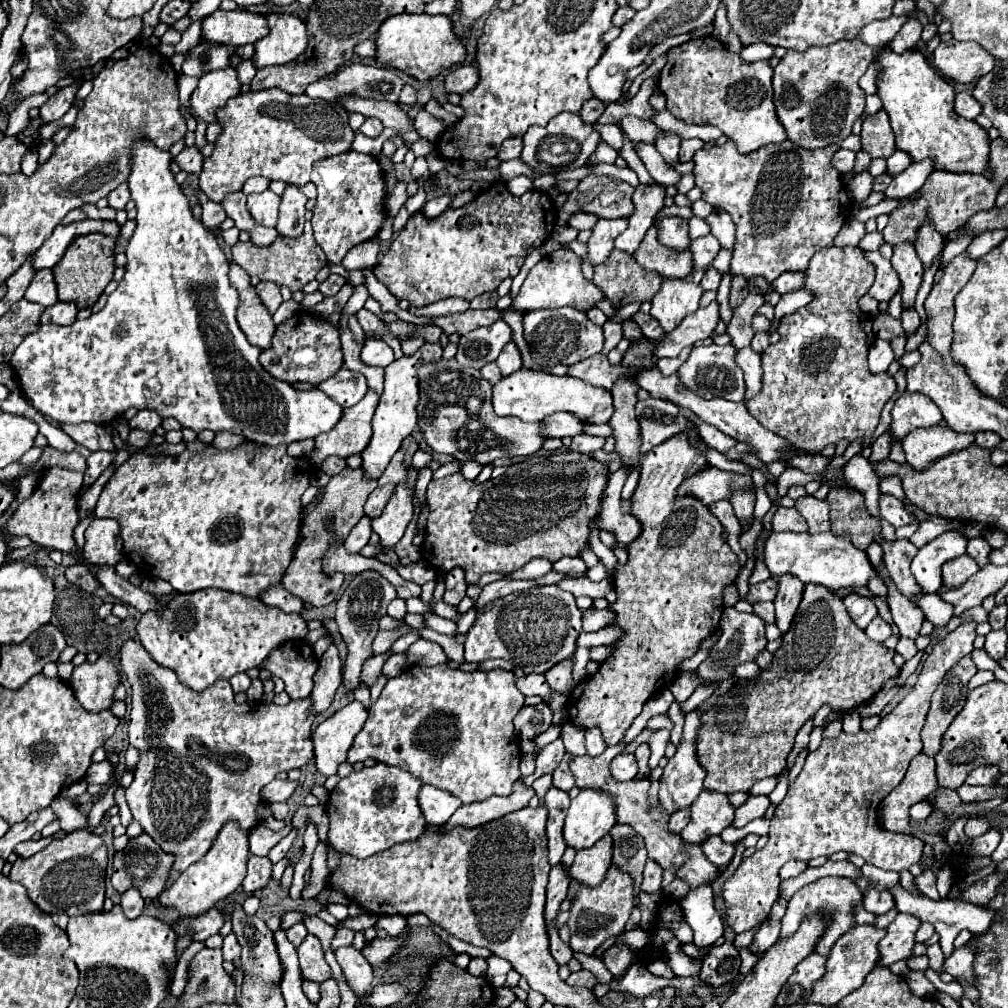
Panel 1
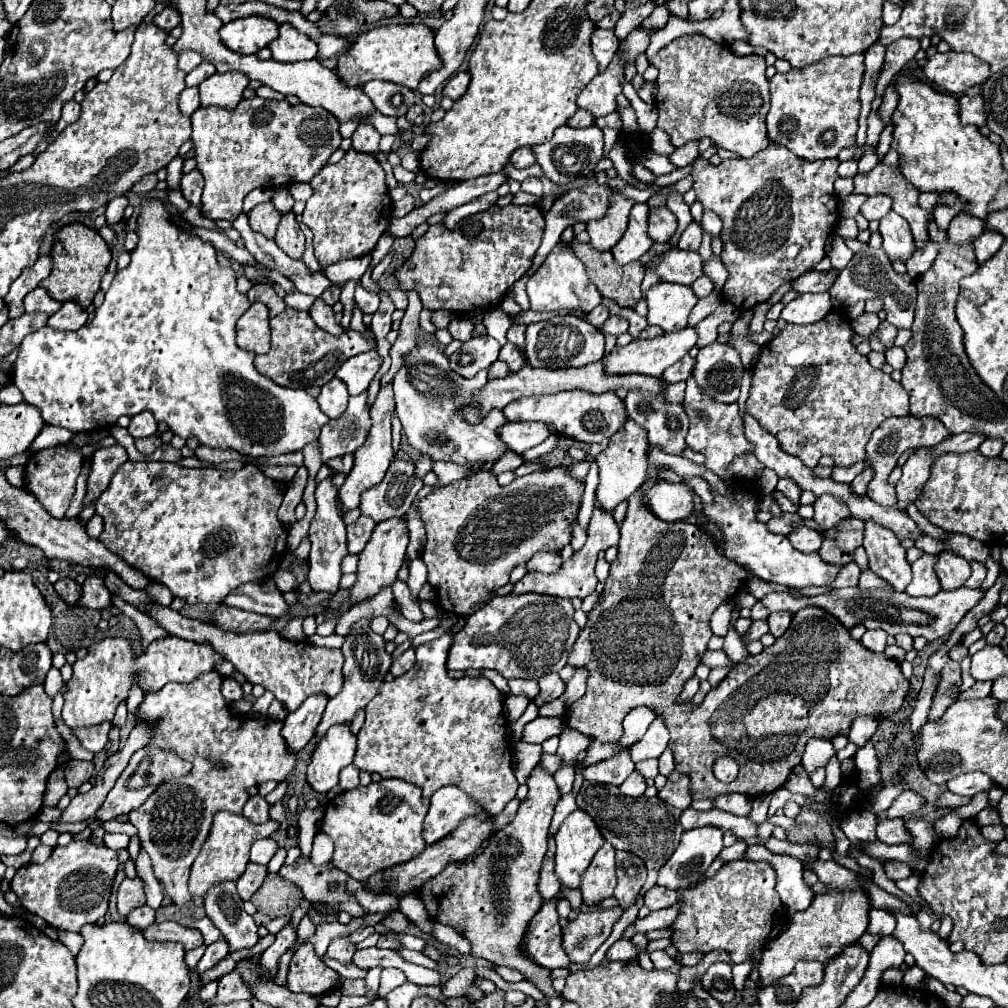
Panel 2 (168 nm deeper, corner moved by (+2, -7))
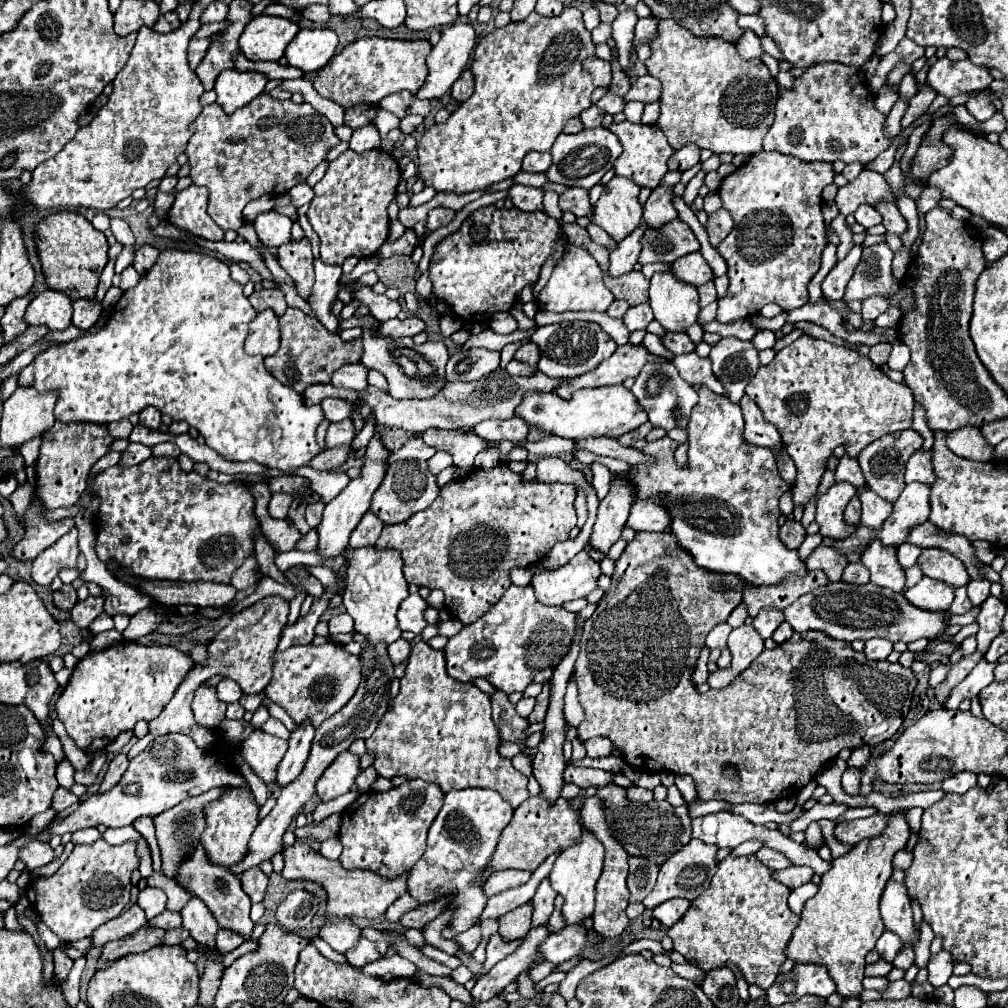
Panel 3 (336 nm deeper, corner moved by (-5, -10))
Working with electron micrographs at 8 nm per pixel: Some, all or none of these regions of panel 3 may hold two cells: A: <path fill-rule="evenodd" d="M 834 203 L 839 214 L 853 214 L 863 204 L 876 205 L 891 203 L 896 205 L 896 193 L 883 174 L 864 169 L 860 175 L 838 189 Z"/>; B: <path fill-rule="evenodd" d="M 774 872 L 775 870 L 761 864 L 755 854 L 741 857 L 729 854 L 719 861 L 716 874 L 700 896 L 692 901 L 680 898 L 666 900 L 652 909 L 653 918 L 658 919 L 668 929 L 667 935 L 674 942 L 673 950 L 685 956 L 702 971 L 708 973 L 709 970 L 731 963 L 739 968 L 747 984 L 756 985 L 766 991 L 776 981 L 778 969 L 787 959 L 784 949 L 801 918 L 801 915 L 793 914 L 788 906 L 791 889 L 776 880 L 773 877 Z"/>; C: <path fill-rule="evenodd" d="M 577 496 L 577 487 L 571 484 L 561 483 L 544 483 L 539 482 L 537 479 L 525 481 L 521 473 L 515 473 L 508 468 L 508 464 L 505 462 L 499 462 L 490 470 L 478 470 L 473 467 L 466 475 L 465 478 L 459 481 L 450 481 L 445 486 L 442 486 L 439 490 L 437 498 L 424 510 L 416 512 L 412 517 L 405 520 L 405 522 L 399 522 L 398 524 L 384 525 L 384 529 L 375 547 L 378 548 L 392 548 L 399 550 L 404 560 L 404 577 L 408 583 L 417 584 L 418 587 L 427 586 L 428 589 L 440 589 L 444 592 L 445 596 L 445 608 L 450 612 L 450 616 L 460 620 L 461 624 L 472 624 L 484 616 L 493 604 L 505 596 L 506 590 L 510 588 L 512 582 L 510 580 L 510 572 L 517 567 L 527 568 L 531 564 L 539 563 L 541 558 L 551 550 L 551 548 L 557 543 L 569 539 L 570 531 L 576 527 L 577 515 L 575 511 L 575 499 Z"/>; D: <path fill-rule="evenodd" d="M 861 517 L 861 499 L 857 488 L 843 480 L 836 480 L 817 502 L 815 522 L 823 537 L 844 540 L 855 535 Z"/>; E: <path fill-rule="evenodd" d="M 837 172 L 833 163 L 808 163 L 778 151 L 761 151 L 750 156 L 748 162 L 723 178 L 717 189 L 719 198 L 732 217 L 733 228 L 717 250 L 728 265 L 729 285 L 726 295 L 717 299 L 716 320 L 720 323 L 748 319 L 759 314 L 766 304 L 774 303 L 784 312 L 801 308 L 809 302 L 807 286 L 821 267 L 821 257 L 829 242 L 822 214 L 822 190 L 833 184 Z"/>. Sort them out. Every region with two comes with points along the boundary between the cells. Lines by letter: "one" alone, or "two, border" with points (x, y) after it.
A: one
B: two, border (691, 901), (682, 915), (667, 928)
C: one
D: two, border (856, 492), (845, 505), (843, 517), (849, 523), (858, 525)
E: one

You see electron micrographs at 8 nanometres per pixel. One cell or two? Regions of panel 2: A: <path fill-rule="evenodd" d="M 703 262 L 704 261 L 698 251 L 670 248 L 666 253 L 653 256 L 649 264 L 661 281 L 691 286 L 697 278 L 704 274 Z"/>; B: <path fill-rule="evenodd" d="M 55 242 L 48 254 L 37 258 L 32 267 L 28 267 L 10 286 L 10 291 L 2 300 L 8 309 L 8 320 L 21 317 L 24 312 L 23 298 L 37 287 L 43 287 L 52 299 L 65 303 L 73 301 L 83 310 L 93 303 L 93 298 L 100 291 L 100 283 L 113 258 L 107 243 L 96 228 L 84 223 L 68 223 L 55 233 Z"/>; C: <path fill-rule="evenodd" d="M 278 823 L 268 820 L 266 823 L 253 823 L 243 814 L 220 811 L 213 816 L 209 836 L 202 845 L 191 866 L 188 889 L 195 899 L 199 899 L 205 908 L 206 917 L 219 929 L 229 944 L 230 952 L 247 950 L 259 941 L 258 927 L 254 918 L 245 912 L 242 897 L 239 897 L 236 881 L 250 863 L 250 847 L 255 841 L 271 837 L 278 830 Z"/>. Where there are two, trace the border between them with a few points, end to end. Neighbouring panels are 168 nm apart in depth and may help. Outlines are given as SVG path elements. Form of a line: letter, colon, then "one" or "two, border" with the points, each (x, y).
A: one
B: two, border (48, 253), (51, 261), (50, 273), (39, 284), (40, 286)
C: two, border (235, 881), (219, 880), (200, 900)

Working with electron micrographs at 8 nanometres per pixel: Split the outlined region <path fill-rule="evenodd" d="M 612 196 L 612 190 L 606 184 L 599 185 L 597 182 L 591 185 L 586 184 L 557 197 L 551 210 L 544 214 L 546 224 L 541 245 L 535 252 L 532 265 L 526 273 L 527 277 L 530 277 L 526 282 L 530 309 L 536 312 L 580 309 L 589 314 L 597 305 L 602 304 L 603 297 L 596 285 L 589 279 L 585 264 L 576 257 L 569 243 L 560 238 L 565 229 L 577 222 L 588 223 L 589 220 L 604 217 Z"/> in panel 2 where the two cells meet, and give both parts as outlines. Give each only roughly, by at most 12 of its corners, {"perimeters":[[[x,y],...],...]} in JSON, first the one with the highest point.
{"perimeters":[[[586,184],[557,197],[527,277],[577,222],[604,217],[609,186]],[[558,241],[526,282],[532,310],[590,313],[602,295]]]}

